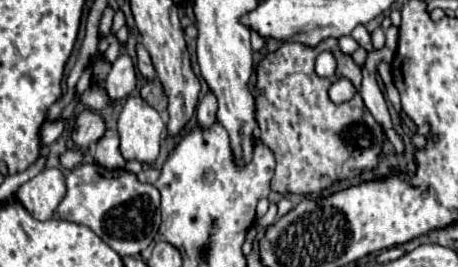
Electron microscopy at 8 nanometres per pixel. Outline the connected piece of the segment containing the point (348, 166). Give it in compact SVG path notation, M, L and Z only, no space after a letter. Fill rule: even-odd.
M335 38L321 42L317 48L307 48L303 44L285 42L277 52L267 54L261 60L261 64L257 66L257 88L255 88L257 122L259 122L259 140L275 154L275 160L277 160L277 168L275 168L275 174L271 180L271 188L275 192L299 194L299 196L319 194L325 188L337 184L339 180L351 178L355 174L361 174L363 170L373 170L379 166L379 156L381 156L385 134L383 134L381 124L365 108L359 88L361 88L361 68L353 62L351 56L347 56L339 50L339 44ZM323 50L333 52L333 56L337 60L337 72L331 78L319 78L315 74L315 58ZM339 78L351 80L357 94L349 102L333 104L327 98L327 88Z

